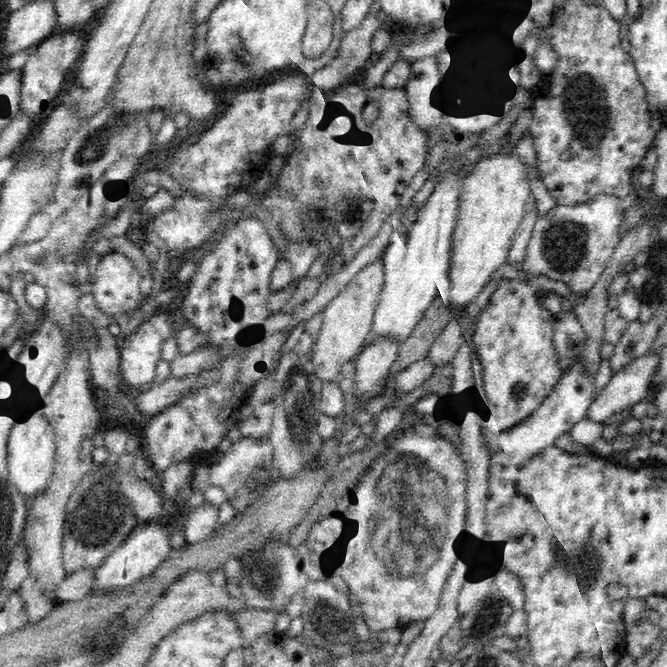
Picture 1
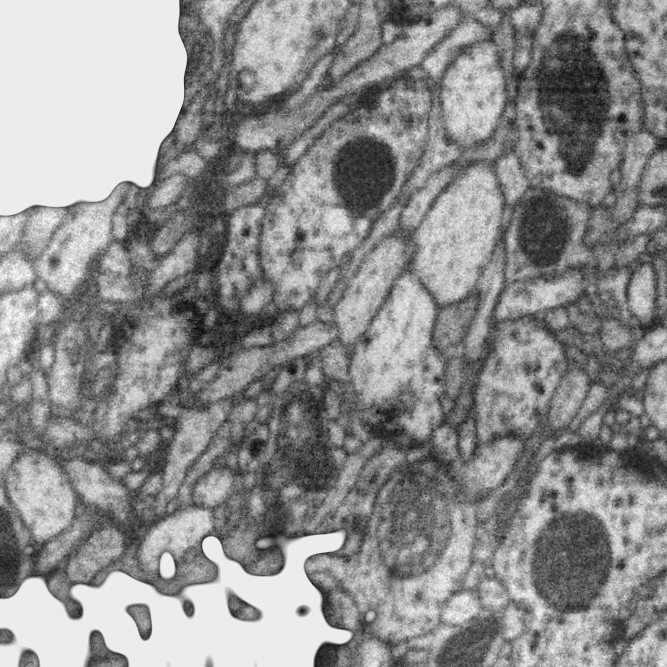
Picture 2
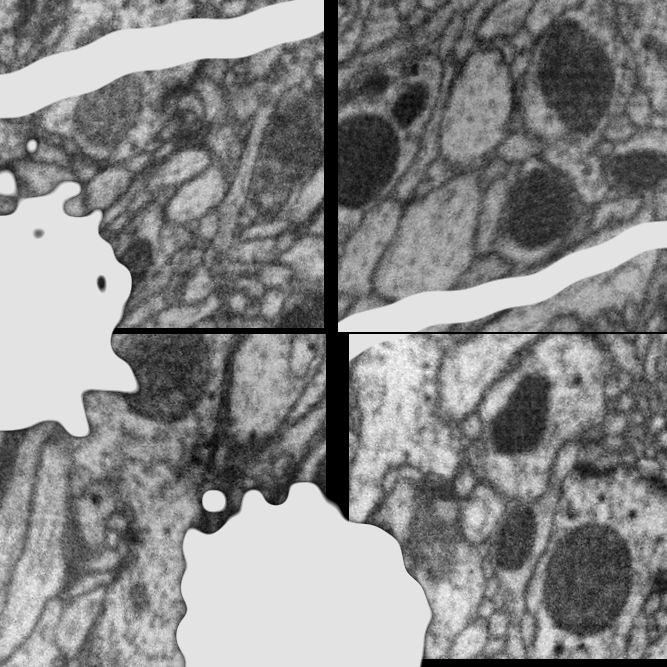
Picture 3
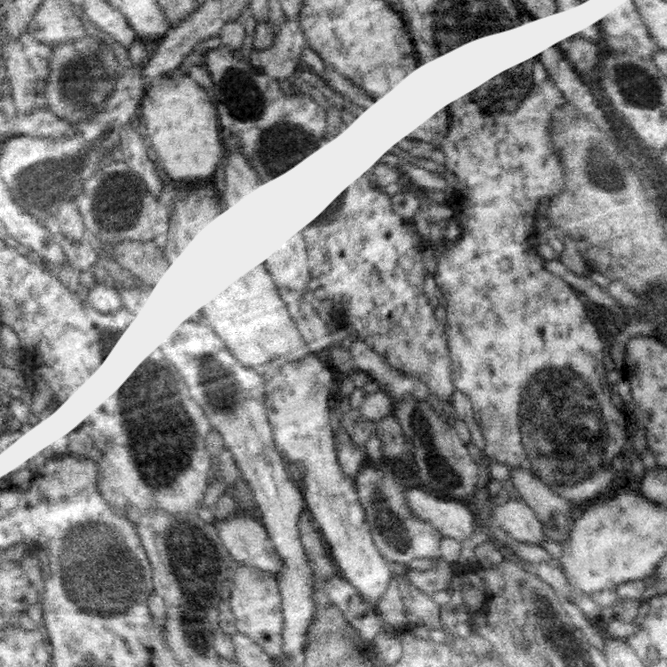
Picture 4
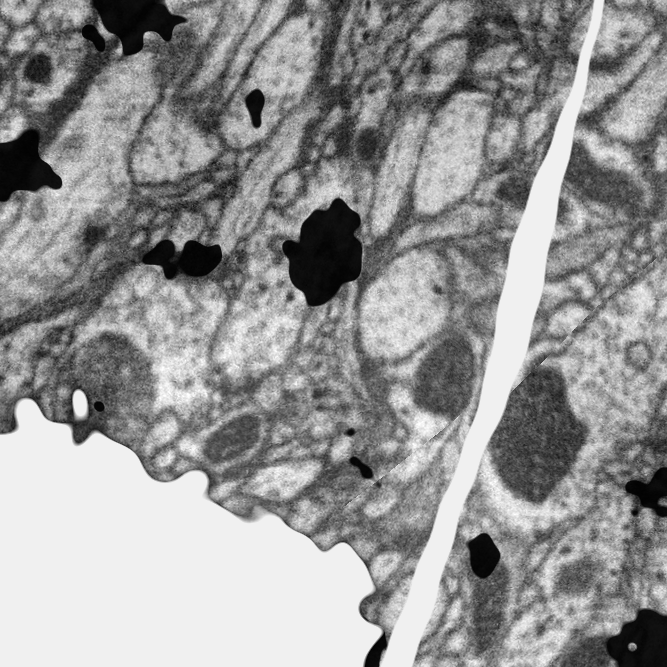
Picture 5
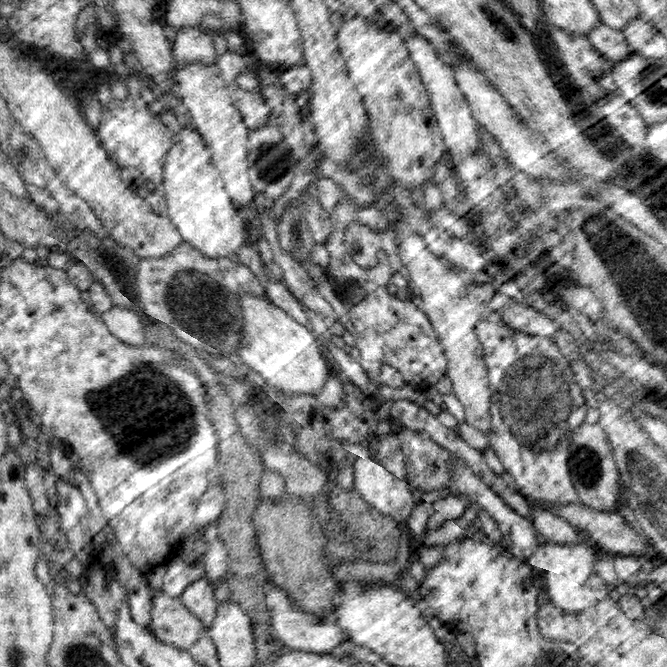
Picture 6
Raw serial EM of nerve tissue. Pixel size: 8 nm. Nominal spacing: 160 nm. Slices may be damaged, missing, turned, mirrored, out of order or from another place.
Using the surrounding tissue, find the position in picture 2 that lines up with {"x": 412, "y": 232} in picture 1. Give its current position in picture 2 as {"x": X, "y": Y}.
{"x": 402, "y": 216}

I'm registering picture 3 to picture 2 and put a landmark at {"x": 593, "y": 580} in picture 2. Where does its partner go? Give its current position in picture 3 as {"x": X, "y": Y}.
{"x": 608, "y": 598}

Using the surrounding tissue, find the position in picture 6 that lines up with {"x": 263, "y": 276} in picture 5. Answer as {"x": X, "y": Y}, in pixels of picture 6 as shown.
{"x": 383, "y": 292}

